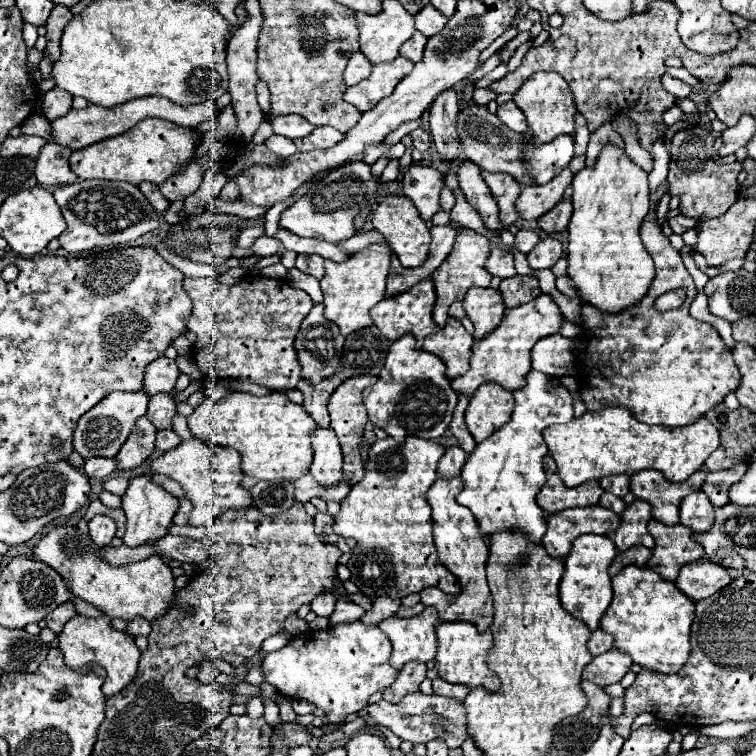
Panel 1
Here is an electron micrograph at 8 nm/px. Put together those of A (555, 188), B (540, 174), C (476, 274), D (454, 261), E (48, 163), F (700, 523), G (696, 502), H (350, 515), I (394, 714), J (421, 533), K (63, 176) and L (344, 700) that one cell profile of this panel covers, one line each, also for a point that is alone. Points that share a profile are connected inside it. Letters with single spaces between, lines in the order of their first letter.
A
B
C D
E K
F G
H J
I
L

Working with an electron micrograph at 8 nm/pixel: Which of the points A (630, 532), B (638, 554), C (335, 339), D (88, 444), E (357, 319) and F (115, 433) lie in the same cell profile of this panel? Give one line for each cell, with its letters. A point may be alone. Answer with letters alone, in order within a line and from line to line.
A
B
C
D F
E

